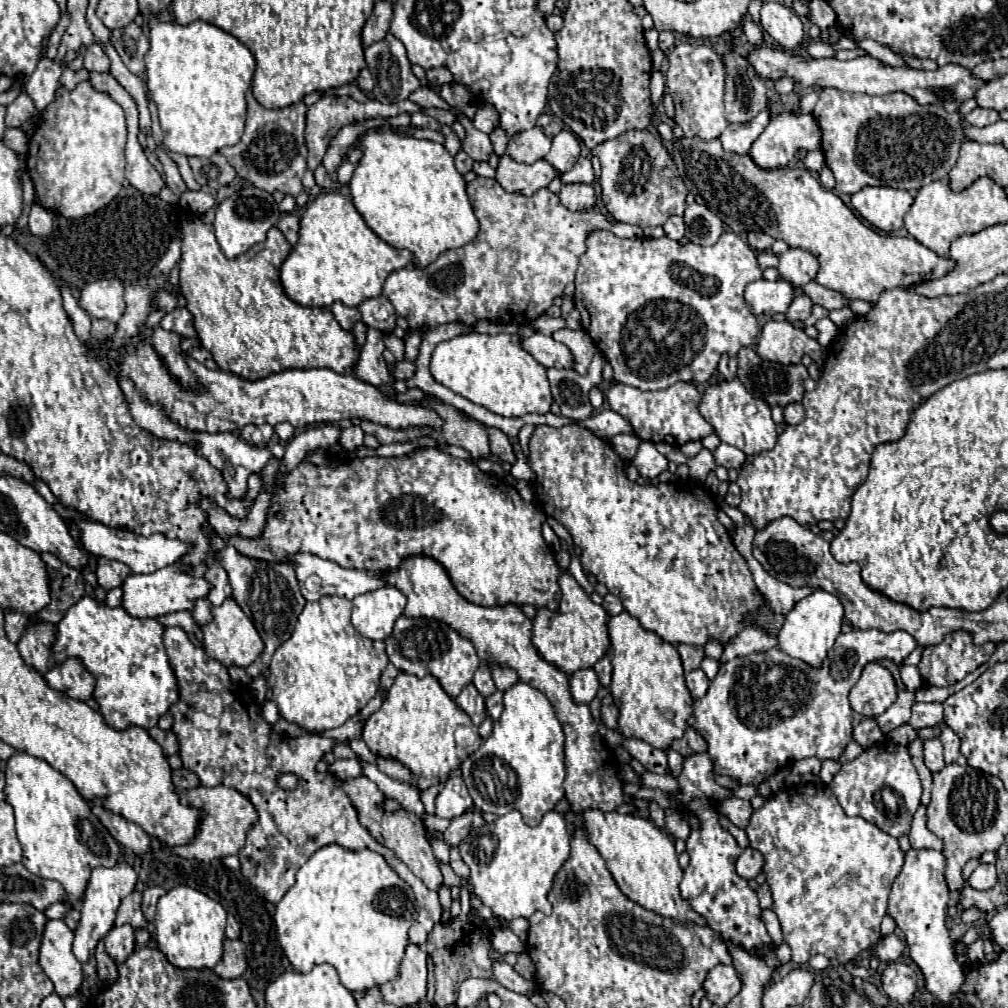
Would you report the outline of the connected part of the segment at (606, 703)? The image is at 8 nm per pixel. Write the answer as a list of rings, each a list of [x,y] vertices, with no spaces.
[[[605,695],[603,697],[603,705],[601,705],[601,719],[603,719],[605,727],[607,729],[617,729],[617,717],[619,717],[619,711],[613,705],[611,695]]]

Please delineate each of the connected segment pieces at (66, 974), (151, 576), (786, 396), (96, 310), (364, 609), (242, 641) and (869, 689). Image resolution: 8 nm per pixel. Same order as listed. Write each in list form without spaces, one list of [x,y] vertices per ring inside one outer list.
[[[47,921],[39,963],[47,977],[53,981],[55,993],[61,999],[79,995],[83,981],[81,963],[71,953],[71,943],[73,931],[63,921]]]
[[[175,565],[175,567],[165,567],[163,571],[147,573],[147,575],[129,575],[123,581],[121,589],[123,589],[123,609],[131,617],[161,617],[175,611],[191,609],[195,599],[207,597],[209,583],[203,577],[197,579],[189,575],[183,565]]]
[[[743,347],[743,351],[739,351],[737,355],[739,359],[739,369],[737,369],[737,377],[745,383],[747,391],[751,391],[755,397],[767,401],[769,405],[789,405],[789,403],[797,403],[801,401],[805,389],[803,383],[809,377],[807,367],[805,365],[779,365],[779,363],[769,363],[763,361],[753,347]]]
[[[101,279],[87,283],[81,289],[79,305],[89,311],[91,317],[119,321],[127,309],[123,299],[123,281],[121,279]]]
[[[387,585],[377,591],[357,595],[353,599],[353,627],[367,639],[387,639],[393,631],[397,617],[403,613],[407,597]]]
[[[225,599],[223,605],[213,609],[213,621],[203,627],[203,635],[205,635],[203,637],[205,653],[209,657],[217,659],[219,663],[223,663],[225,667],[229,667],[229,665],[247,667],[255,661],[255,657],[259,657],[263,653],[263,641],[261,641],[257,629],[253,627],[251,619],[243,613],[243,609],[233,599]]]
[[[867,663],[859,681],[853,685],[849,693],[849,701],[855,713],[863,717],[877,717],[891,707],[897,699],[897,687],[891,673],[877,665]]]

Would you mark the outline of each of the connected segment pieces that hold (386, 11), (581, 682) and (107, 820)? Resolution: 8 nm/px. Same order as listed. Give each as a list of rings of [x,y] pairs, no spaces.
[[[377,1],[375,3],[375,9],[363,27],[363,47],[365,49],[371,43],[377,43],[387,35],[391,15],[393,15],[393,7],[389,1]]]
[[[579,669],[569,677],[571,683],[571,695],[577,703],[591,703],[591,699],[597,695],[599,679],[593,669]]]
[[[87,801],[93,815],[99,817],[99,821],[107,827],[107,831],[129,851],[135,851],[135,853],[145,853],[149,847],[151,847],[151,837],[135,823],[123,819],[121,815],[117,813],[111,813],[109,809],[101,807],[101,805],[95,805],[91,801]]]

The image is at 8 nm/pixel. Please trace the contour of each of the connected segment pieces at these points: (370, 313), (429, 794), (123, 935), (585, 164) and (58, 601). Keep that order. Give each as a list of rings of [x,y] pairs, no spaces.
[[[373,297],[373,299],[367,299],[359,305],[359,311],[361,311],[361,317],[363,317],[363,323],[367,327],[375,327],[383,333],[391,333],[393,327],[395,327],[395,319],[397,319],[397,313],[393,309],[393,305],[385,299],[385,297]]]
[[[451,771],[451,773],[449,773],[449,775],[447,776],[447,779],[445,779],[443,782],[441,783],[438,783],[437,785],[433,785],[432,787],[430,787],[429,789],[421,792],[420,794],[420,797],[421,797],[421,801],[424,805],[424,808],[425,808],[425,811],[427,814],[430,814],[430,815],[435,815],[435,797],[443,790],[443,787],[446,783],[446,781],[450,778],[450,777],[454,777],[454,776],[461,776],[461,775],[453,775],[453,771]]]
[[[131,925],[113,927],[105,937],[105,953],[115,961],[123,963],[135,949],[135,937]]]
[[[581,157],[575,167],[571,171],[565,171],[561,175],[561,183],[593,183],[595,175],[593,175],[593,167],[591,167],[591,159]]]
[[[43,553],[41,557],[47,565],[49,577],[51,577],[51,603],[45,609],[41,609],[37,613],[37,617],[41,621],[55,625],[67,613],[67,607],[73,607],[85,595],[83,573],[61,563],[51,553]]]

